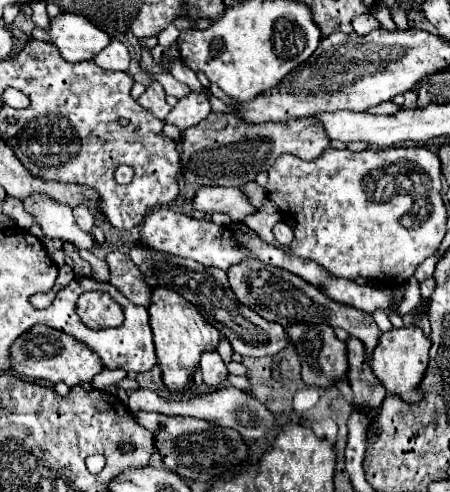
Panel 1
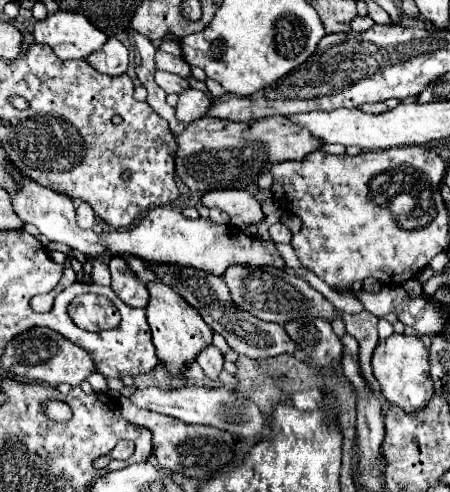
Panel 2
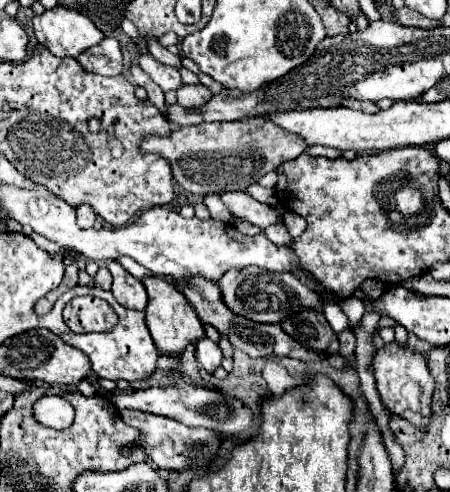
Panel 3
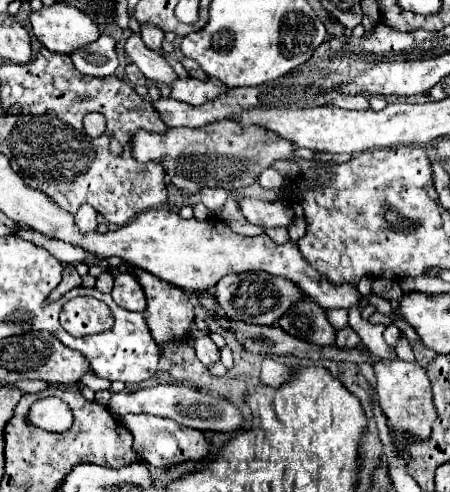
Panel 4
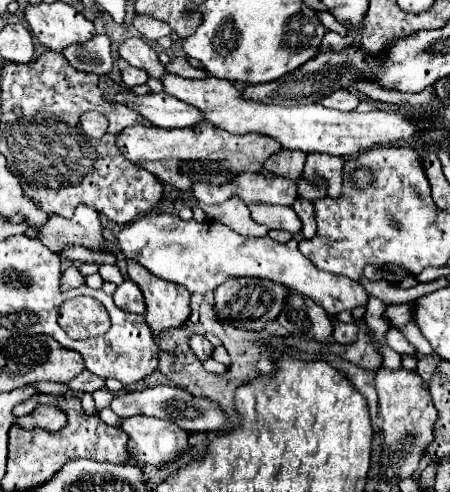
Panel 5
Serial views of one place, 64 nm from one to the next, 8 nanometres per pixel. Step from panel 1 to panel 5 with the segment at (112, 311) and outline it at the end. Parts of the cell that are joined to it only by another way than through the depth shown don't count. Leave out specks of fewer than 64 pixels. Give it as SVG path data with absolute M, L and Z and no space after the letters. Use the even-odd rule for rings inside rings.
M78 296L66 300L58 310L60 328L74 340L94 338L106 334L110 328L110 318L106 308L88 296Z

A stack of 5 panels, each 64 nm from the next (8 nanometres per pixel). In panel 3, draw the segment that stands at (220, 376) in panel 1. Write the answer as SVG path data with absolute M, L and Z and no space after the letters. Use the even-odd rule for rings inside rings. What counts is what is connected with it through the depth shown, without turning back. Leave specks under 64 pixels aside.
M200 338L196 344L196 358L198 358L200 366L212 374L214 368L218 368L222 362L222 350L214 340Z

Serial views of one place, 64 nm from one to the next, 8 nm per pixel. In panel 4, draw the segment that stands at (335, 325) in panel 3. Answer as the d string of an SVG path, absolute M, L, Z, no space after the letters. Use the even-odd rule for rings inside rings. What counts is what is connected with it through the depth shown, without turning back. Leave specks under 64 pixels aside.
M334 309L327 311L329 322L335 330L341 330L348 325L348 310Z

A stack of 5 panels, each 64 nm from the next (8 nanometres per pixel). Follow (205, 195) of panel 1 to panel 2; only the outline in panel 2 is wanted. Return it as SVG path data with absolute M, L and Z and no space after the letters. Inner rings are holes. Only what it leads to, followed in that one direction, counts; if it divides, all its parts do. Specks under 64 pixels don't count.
M212 190L202 196L202 204L208 208L220 206L230 214L232 224L238 228L266 220L260 202L250 196L248 190Z

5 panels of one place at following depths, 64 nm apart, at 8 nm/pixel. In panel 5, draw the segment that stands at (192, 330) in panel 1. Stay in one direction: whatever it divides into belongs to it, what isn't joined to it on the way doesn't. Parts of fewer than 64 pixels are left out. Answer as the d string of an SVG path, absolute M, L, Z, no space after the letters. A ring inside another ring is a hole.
M126 260L126 268L130 280L138 284L138 288L144 294L146 322L154 334L166 328L182 326L188 320L190 294L186 288L152 276L152 272L148 272L142 264L136 264L136 260Z

